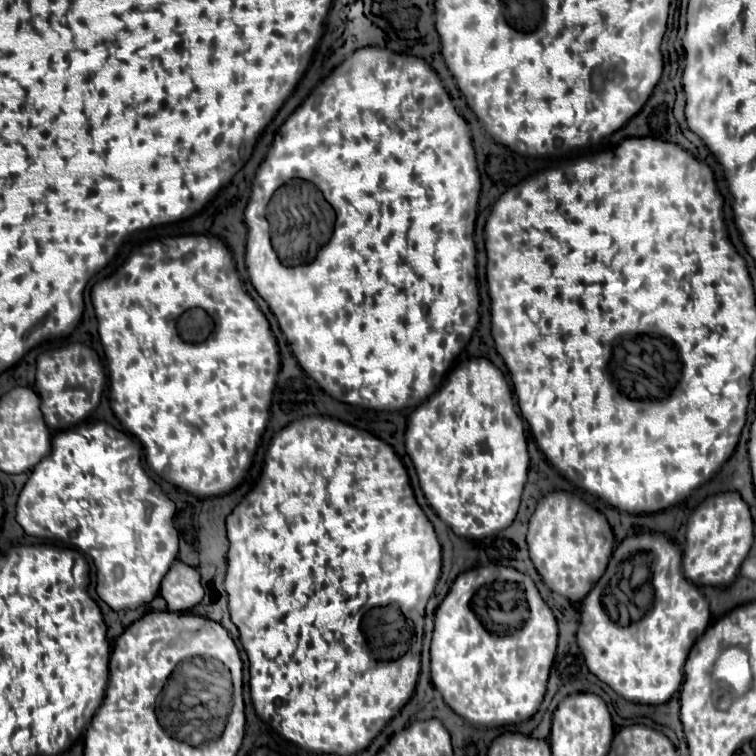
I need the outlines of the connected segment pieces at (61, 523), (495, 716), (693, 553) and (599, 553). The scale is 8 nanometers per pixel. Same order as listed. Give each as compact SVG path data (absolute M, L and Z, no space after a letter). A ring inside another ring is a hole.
M105 422L61 430L53 436L51 444L51 454L33 468L19 494L17 522L31 536L61 540L91 556L97 568L97 594L113 610L129 610L151 602L159 592L163 576L177 558L180 534L174 525L176 506L145 474L139 446L125 432Z
M499 564L477 566L477 568L471 568L471 570L465 570L463 574L459 574L455 578L451 590L447 592L445 600L439 604L439 608L435 612L435 628L433 628L433 638L431 638L431 678L433 678L433 686L441 692L447 706L453 708L461 718L465 718L473 726L517 724L517 722L529 720L539 710L539 704L541 704L545 690L547 690L547 678L549 678L549 670L551 670L551 664L553 664L553 658L555 658L555 648L557 648L557 622L555 622L551 608L539 596L535 582L527 574L521 574L519 570L509 568L509 566L499 566Z
M727 494L721 500L701 502L687 522L687 544L683 554L683 572L695 586L729 586L753 544L753 520L749 506L739 494Z
M553 490L537 504L529 520L527 546L543 582L553 592L569 598L571 602L579 602L591 590L593 582L597 582L605 572L615 538L607 518L599 510L591 508L569 492Z

